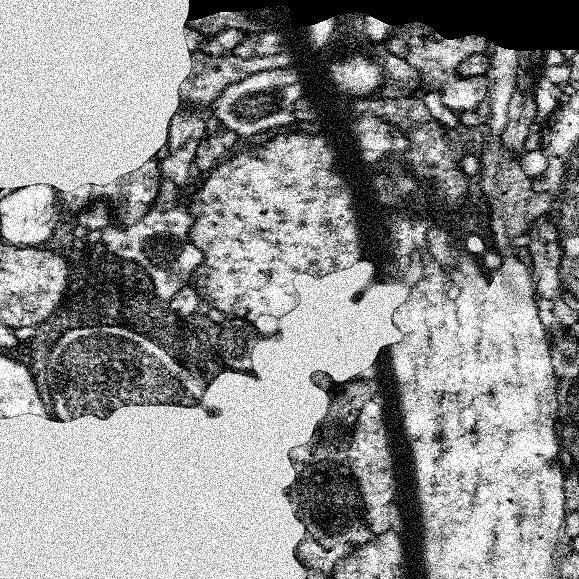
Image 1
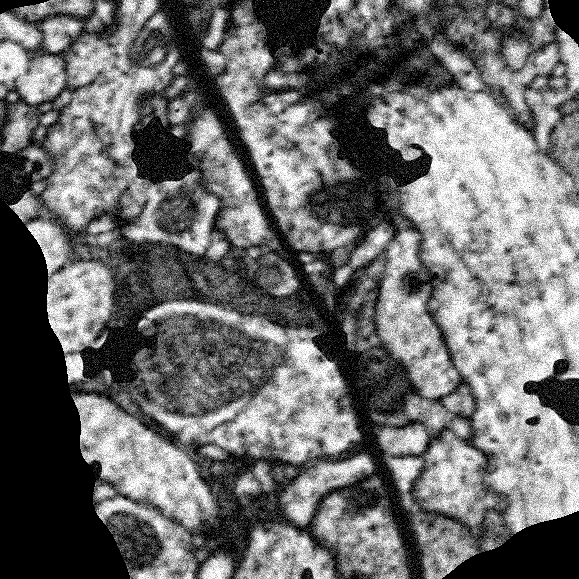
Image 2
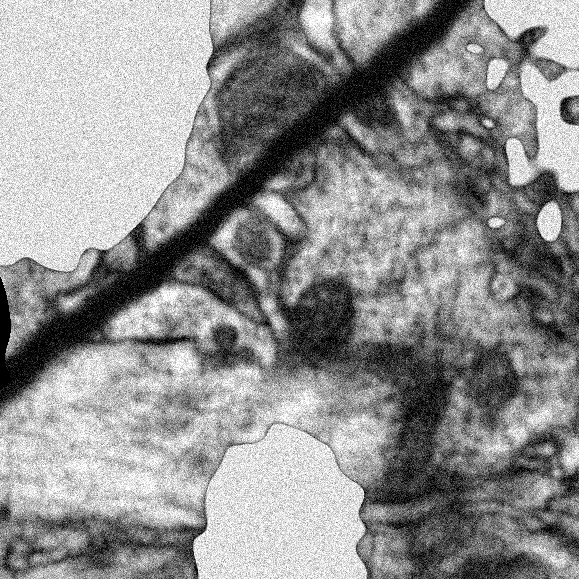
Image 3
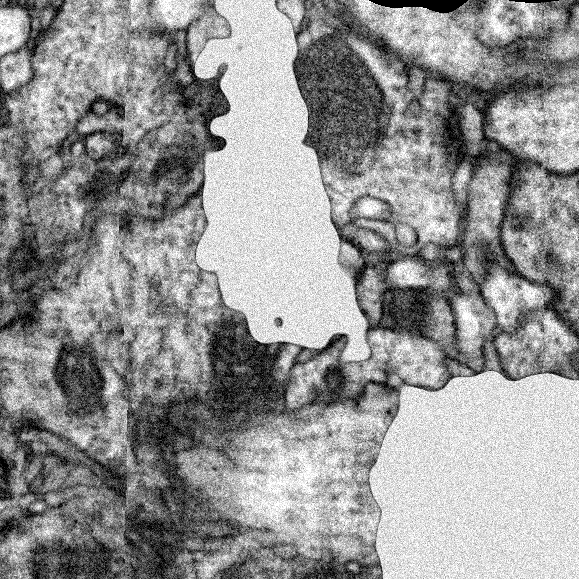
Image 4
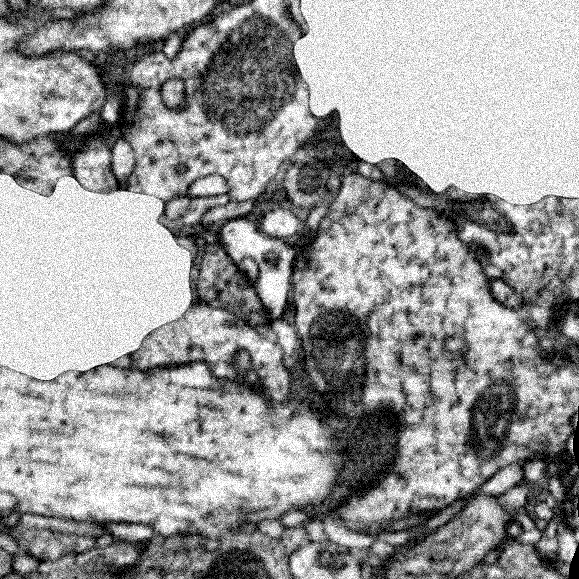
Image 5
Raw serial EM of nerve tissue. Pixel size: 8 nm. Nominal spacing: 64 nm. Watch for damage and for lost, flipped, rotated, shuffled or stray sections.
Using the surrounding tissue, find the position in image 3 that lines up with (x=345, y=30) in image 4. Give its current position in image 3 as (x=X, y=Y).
(x=254, y=34)

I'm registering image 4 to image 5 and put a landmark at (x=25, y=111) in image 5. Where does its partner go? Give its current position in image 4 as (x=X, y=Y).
(x=561, y=143)

